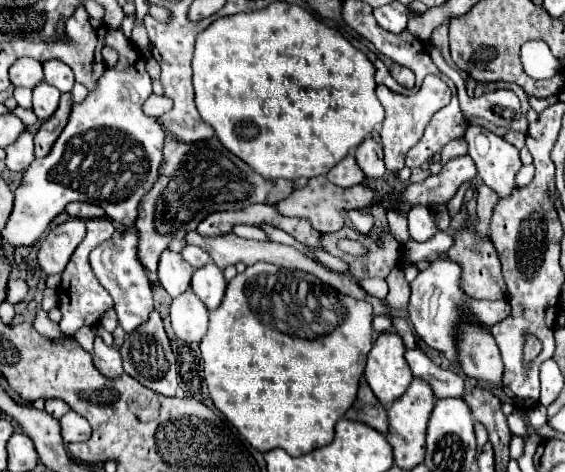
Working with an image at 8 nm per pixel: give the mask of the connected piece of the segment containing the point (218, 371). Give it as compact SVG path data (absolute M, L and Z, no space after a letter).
M258 262L228 282L222 304L210 312L210 328L200 342L204 378L214 406L256 450L282 448L292 456L332 442L336 422L356 400L366 356L372 348L372 306L336 292L320 278Z

